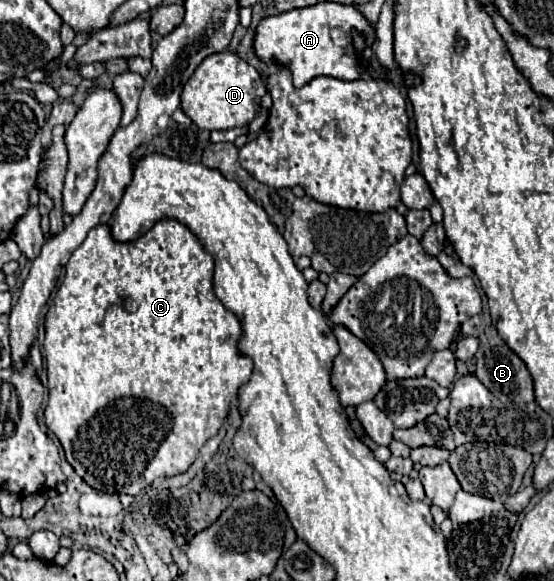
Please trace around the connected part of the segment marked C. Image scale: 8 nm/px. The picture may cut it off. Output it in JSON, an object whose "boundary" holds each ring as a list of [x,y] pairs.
{"boundary":[[[174,219],[158,221],[152,227],[152,235],[144,235],[138,241],[120,243],[112,239],[110,225],[96,225],[84,239],[84,243],[72,253],[66,263],[66,277],[52,305],[46,313],[46,339],[44,339],[44,355],[48,363],[48,407],[46,407],[46,425],[60,439],[66,459],[74,467],[74,471],[94,489],[104,493],[128,493],[138,495],[148,483],[156,477],[170,477],[184,473],[196,459],[198,449],[218,433],[226,415],[230,397],[238,393],[238,387],[248,383],[252,375],[252,359],[238,355],[238,339],[240,339],[240,323],[234,313],[226,311],[226,307],[216,299],[212,291],[212,275],[214,275],[214,259],[202,249],[200,241],[190,233],[190,229]]]}

